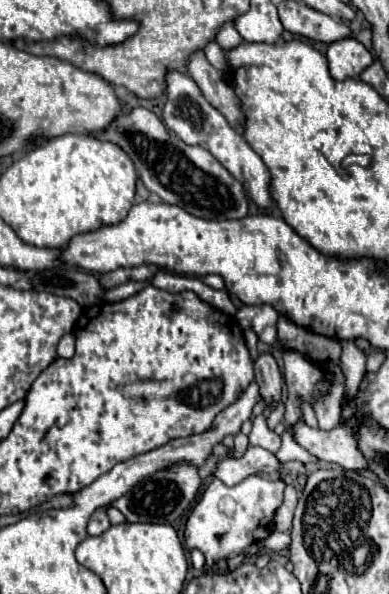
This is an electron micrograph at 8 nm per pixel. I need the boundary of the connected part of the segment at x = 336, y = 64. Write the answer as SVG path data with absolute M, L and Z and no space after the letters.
M353 38L333 42L327 50L329 72L335 80L359 78L359 74L373 64L373 56L365 50L365 46Z

